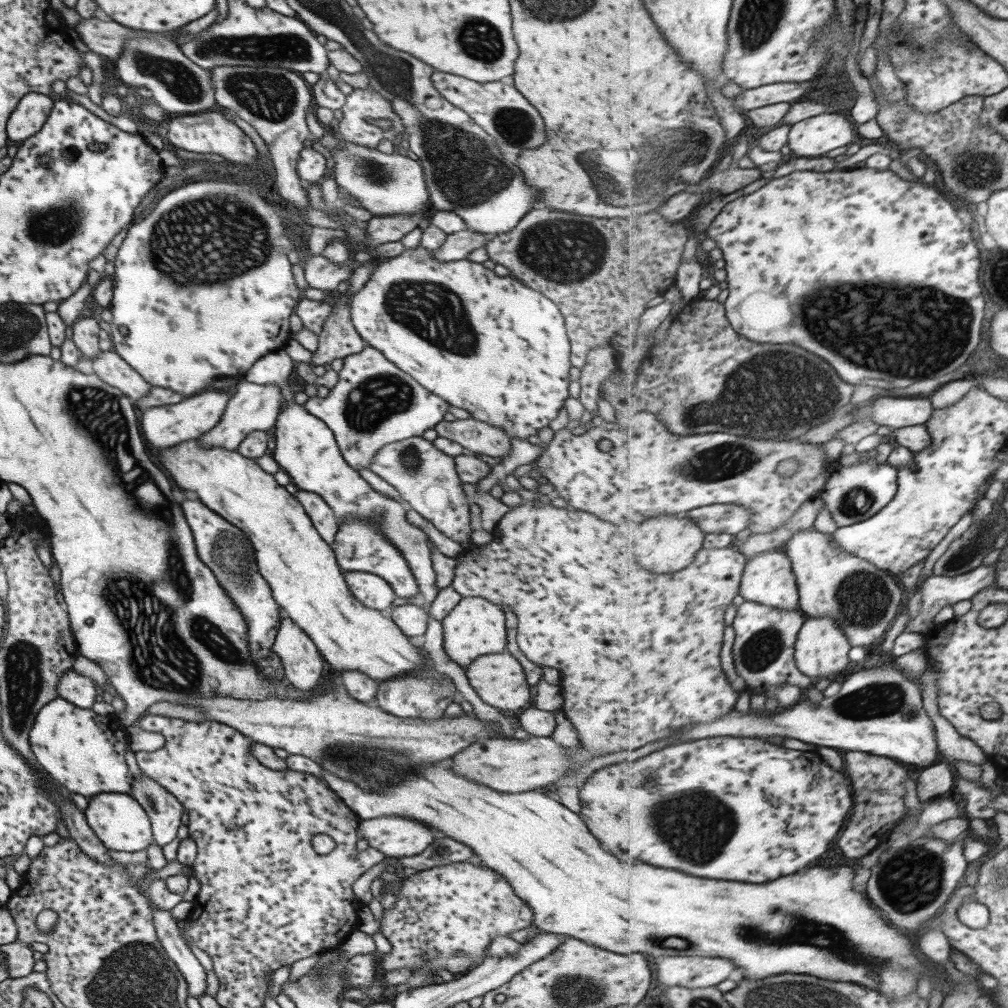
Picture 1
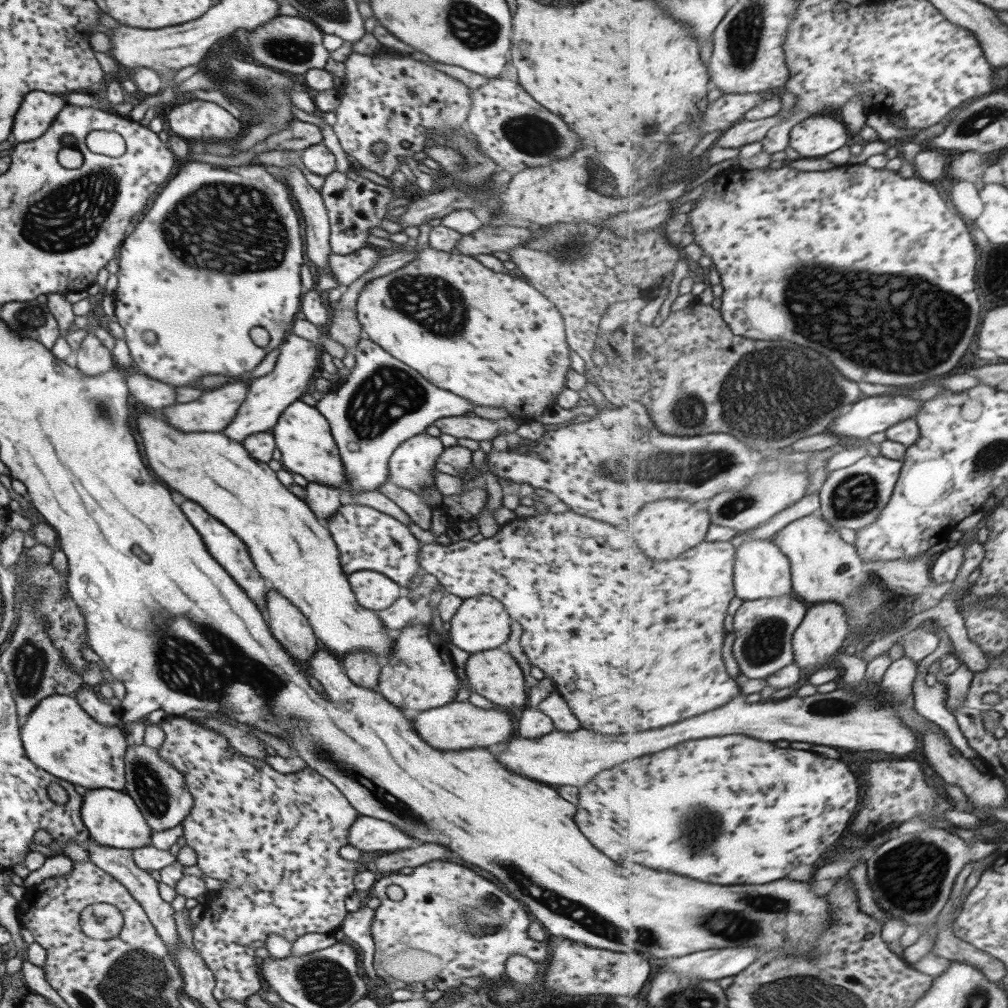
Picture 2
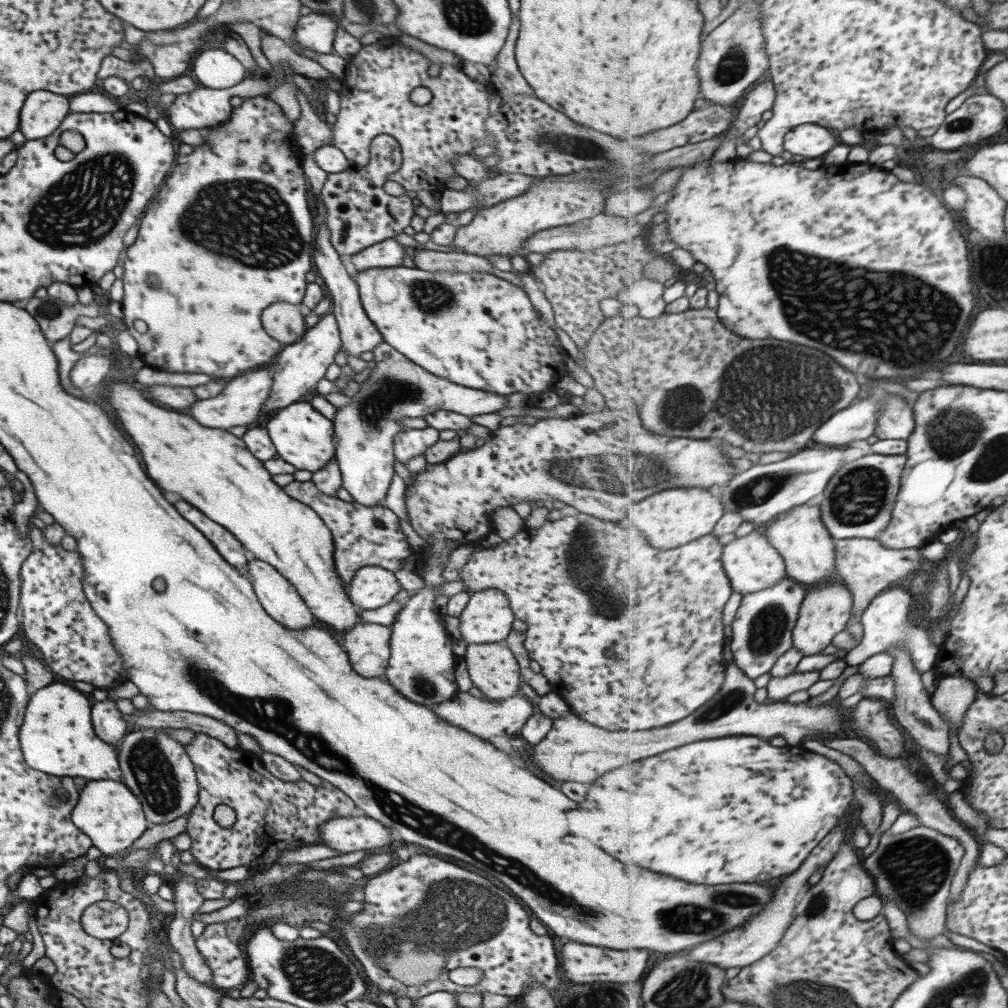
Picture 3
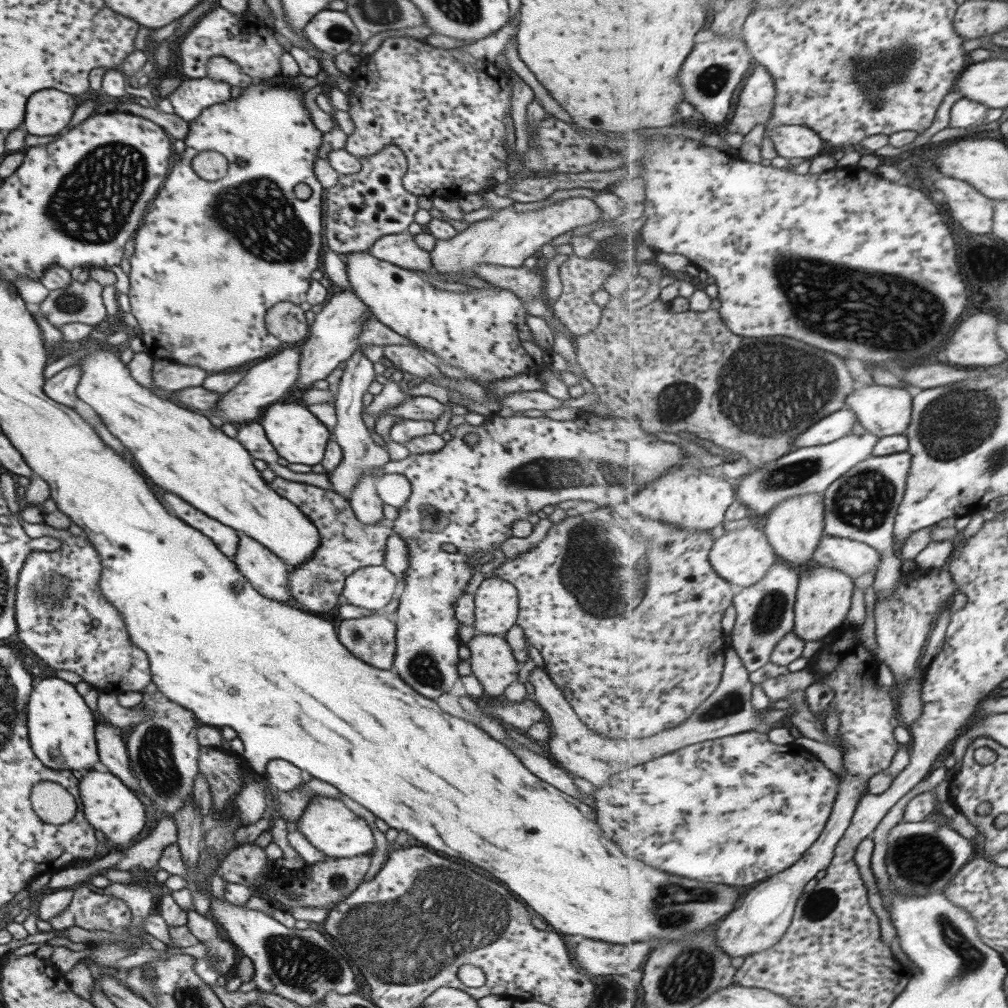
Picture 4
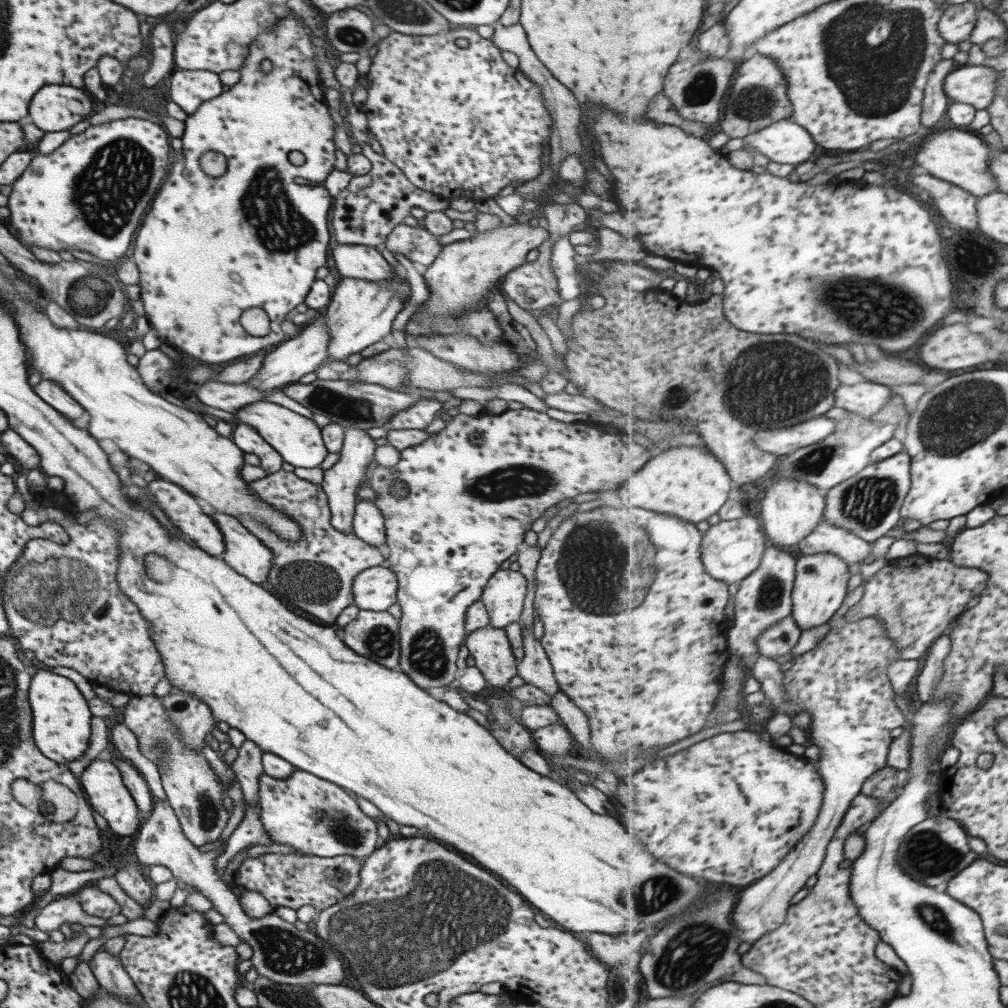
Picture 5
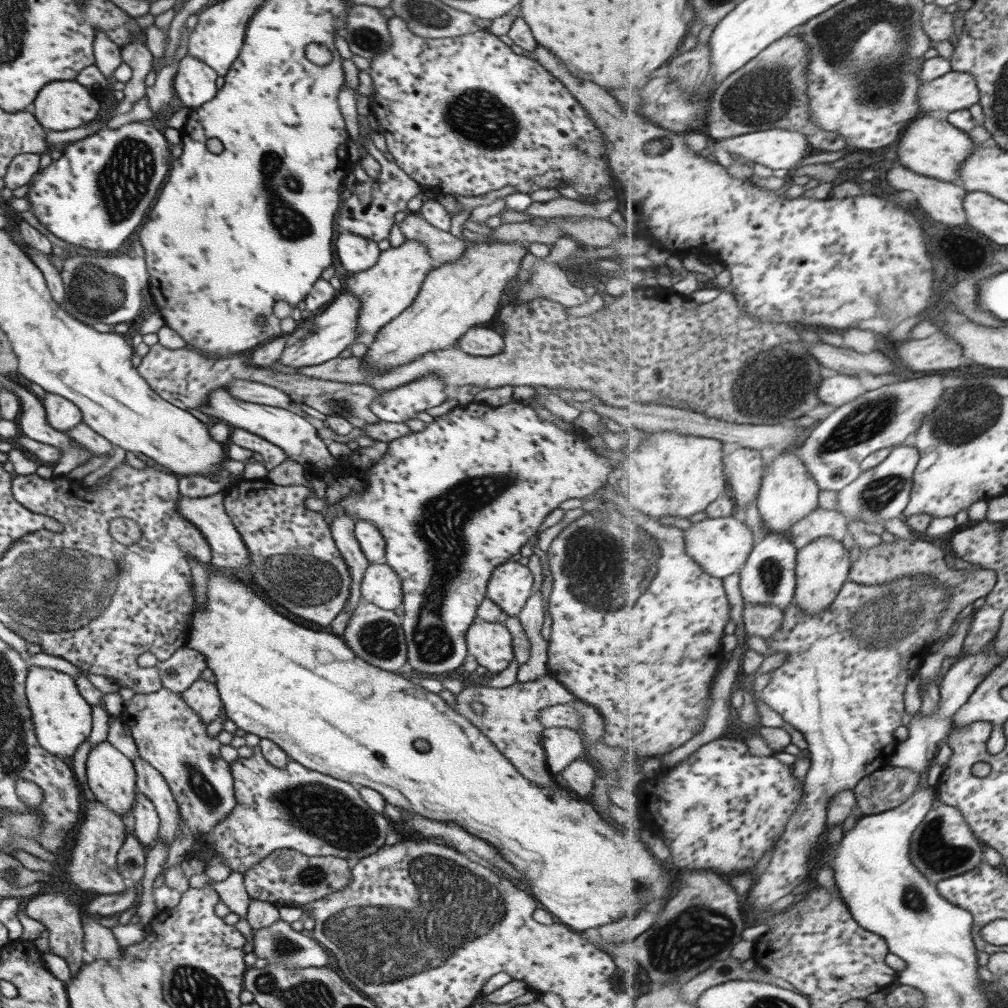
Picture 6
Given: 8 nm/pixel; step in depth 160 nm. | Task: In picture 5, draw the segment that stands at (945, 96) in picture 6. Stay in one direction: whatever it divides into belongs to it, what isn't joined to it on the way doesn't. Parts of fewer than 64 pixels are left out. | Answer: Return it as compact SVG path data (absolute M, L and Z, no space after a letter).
M958 66L947 75L945 94L951 103L970 104L979 110L986 109L995 101L1000 71L991 66Z

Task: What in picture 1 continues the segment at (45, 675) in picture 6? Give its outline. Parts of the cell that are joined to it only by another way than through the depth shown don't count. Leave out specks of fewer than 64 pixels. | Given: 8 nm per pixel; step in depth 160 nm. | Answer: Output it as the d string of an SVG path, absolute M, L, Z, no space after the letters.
M57 697L46 702L35 714L28 742L45 774L86 800L99 793L127 793L131 786L132 775L123 757L128 750L126 729L115 714L101 716Z

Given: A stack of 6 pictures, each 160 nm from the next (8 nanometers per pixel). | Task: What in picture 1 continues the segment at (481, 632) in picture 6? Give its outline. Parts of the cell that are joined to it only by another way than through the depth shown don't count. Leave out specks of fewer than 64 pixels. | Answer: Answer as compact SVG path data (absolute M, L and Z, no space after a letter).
M507 652L481 655L467 665L467 670L464 670L464 673L475 694L485 704L499 708L500 712L512 714L532 700L533 690L526 682L522 666Z

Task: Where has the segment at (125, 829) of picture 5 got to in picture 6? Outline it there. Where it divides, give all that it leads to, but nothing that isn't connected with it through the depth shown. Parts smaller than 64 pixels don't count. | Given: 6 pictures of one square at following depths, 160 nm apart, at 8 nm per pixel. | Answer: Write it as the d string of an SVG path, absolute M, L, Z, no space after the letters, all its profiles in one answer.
M99 742L90 748L85 762L85 779L95 800L101 802L109 812L119 816L124 816L125 813L129 814L136 796L136 775L129 758L123 756L121 752L117 752L109 742Z

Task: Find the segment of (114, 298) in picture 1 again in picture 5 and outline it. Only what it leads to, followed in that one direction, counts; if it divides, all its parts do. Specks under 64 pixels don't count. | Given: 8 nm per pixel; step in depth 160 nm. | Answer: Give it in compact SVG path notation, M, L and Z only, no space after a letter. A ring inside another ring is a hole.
M291 11L286 17L276 18L272 31L264 32L254 38L252 43L248 44L249 54L243 60L241 68L238 70L239 79L235 84L229 87L219 96L203 101L197 107L193 114L187 115L184 121L184 131L180 136L183 160L173 162L171 170L167 172L163 184L159 186L159 198L155 198L145 212L145 218L135 234L135 244L133 244L133 260L137 270L139 270L139 288L141 288L141 302L144 310L144 316L147 322L157 334L161 343L167 342L179 351L186 358L197 358L201 363L221 364L235 360L239 356L246 354L255 355L269 346L277 346L285 340L285 336L279 327L279 324L286 319L289 312L304 303L305 296L309 293L311 285L315 280L315 271L319 267L326 265L325 255L327 254L327 244L329 242L329 232L327 231L327 210L331 204L332 196L329 196L324 187L326 176L334 169L335 147L333 147L333 120L329 115L328 105L323 99L323 88L319 79L319 72L315 67L315 51L318 46L309 41L309 32L317 32L317 28L309 28L304 25L303 19L296 18L296 14ZM269 60L272 63L272 69L269 73L258 71L259 62ZM207 150L221 152L225 157L225 172L217 178L211 178L203 174L199 168L199 156ZM291 150L297 150L304 156L301 165L295 166L287 159L287 154ZM248 308L262 308L269 320L269 333L265 336L255 337L245 333L239 325L239 316Z

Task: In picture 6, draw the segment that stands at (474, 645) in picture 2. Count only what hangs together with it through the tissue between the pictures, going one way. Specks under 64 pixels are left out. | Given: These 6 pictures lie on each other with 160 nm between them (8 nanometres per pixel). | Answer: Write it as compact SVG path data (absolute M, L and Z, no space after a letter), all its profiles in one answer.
M524 561L496 566L486 584L486 597L508 617L515 617L531 593L533 574Z

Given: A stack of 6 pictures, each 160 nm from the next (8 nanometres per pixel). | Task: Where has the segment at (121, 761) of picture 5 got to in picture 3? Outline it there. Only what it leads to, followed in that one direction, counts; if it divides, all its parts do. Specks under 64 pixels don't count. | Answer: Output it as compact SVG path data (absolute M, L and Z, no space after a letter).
M107 698L103 701L94 701L90 705L90 719L94 734L105 745L117 747L127 734L127 723L122 719L122 714L115 707L114 701Z

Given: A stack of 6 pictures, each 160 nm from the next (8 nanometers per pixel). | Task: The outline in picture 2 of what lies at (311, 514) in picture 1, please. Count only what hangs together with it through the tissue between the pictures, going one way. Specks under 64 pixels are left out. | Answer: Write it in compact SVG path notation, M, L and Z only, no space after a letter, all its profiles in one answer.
M308 482L304 489L306 497L303 501L319 521L325 522L340 507L339 490L322 485L318 482Z

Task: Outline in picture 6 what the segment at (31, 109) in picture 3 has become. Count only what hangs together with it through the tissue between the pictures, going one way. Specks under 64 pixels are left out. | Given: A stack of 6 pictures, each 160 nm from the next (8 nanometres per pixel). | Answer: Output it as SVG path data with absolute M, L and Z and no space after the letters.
M75 80L49 82L33 100L33 116L47 131L77 128L93 120L99 112L99 102L91 89Z

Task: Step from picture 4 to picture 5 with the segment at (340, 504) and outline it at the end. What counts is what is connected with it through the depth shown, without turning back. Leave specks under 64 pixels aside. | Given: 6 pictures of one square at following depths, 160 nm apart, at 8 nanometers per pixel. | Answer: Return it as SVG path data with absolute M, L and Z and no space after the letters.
M280 468L273 474L251 481L248 488L274 510L292 518L303 533L301 540L291 544L287 540L277 538L265 525L252 518L236 518L241 526L261 540L265 548L272 552L272 563L266 578L269 586L267 590L273 594L275 587L285 602L315 616L321 624L333 623L341 610L354 602L354 576L366 568L379 565L384 560L379 550L375 546L365 545L365 542L355 535L341 533L330 525L326 494L319 484L301 480L291 471L283 471Z

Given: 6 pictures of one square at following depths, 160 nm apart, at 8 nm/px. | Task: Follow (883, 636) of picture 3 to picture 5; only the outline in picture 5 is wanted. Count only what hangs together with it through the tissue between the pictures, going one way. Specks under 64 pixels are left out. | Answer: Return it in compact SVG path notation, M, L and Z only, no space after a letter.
M903 450L891 458L871 462L859 474L843 481L825 496L825 520L835 526L848 528L870 543L885 536L901 522L905 499L912 489L912 456Z

